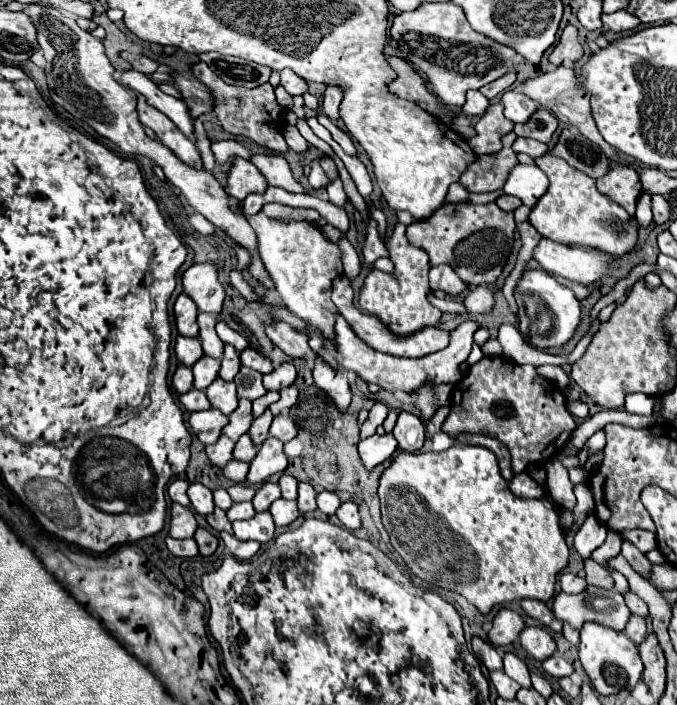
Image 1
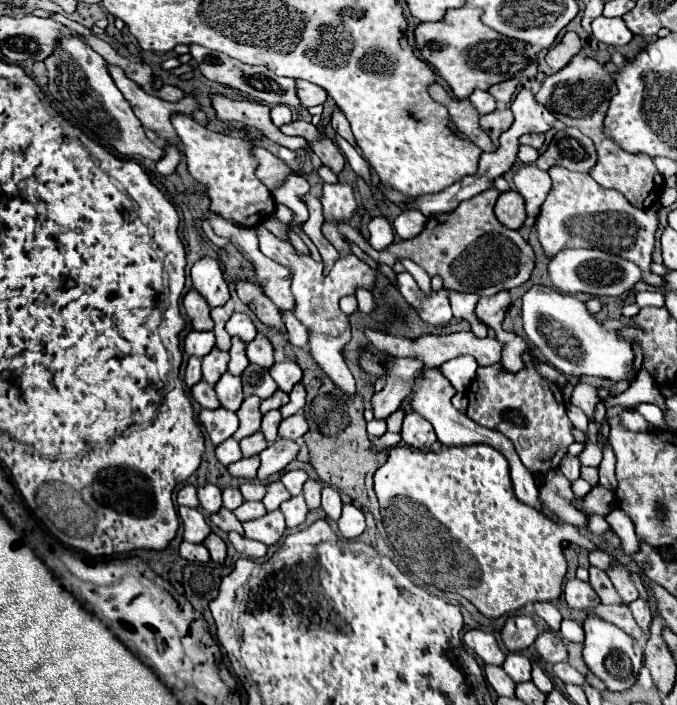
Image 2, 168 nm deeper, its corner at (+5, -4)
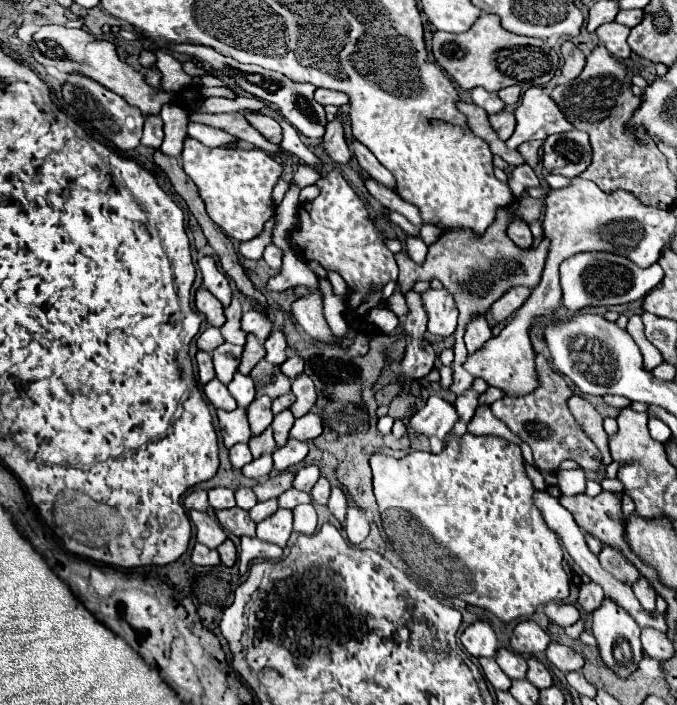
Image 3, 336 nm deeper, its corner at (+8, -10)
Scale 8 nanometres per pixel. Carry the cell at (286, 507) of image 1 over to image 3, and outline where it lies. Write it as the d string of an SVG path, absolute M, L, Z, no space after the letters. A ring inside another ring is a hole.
M300 504L292 510L294 514L294 532L312 534L316 530L316 512L312 504Z

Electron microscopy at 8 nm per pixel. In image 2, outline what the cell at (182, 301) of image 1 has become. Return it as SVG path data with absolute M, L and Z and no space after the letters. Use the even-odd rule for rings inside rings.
M197 290L187 292L187 296L183 298L183 306L193 330L213 330L215 324L211 320L211 308Z

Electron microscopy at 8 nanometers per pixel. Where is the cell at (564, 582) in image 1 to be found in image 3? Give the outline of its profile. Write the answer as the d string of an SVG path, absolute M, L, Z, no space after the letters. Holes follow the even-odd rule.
M588 582L580 586L580 594L578 594L578 608L582 612L594 612L596 608L600 608L600 604L604 602L604 592L598 584Z

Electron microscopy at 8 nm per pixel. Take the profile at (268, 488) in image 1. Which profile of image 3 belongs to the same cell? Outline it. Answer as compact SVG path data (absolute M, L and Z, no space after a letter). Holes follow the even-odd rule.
M290 488L288 492L284 492L284 494L278 496L278 506L280 508L288 508L288 510L292 510L298 504L306 504L306 502L310 502L310 494L294 490L294 488Z

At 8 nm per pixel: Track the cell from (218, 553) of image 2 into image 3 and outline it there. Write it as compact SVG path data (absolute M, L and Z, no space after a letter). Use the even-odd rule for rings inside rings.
M224 540L224 544L220 544L216 550L218 550L220 560L222 560L224 566L234 566L234 562L236 562L236 546L232 544L232 540Z

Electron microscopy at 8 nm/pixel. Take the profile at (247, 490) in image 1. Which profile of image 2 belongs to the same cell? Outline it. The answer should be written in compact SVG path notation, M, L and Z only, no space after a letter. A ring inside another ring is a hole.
M261 480L245 482L239 486L239 490L245 500L263 500L263 494L267 492L267 482L261 482Z

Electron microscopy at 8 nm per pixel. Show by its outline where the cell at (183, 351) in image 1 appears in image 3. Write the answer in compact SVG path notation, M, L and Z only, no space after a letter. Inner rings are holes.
M206 328L206 330L196 338L198 350L204 350L204 352L212 352L212 350L216 350L220 344L224 344L224 338L222 338L222 334L220 334L220 328Z

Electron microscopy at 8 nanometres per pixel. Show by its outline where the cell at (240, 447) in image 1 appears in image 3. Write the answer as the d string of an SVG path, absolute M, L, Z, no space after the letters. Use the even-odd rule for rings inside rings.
M266 428L264 434L250 438L248 448L250 448L250 452L252 452L254 458L260 458L260 456L266 454L266 452L274 452L274 450L276 450L276 442L274 442L274 438L272 438L272 428Z

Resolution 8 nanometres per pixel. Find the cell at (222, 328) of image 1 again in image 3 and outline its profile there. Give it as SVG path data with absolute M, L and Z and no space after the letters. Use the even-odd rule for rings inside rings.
M250 310L250 312L244 312L242 314L242 320L240 320L242 328L246 334L254 334L260 342L264 342L272 330L272 324L268 322L268 318L264 316L264 312L260 310Z

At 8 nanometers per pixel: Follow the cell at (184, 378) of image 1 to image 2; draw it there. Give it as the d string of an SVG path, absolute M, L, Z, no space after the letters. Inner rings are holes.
M191 356L189 362L187 362L187 370L185 370L185 384L187 384L187 388L191 388L191 386L195 386L197 382L201 382L201 378L203 378L201 358Z

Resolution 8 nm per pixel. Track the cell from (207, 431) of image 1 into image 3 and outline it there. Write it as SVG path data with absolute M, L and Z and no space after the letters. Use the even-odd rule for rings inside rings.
M236 408L232 412L226 410L218 410L218 428L220 428L220 436L226 448L234 446L236 442L248 442L250 440L250 426L246 420L246 408Z

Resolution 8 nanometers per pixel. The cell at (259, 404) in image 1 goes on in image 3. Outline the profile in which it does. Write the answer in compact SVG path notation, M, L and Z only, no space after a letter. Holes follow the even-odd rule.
M288 392L288 394L284 394L284 396L280 396L280 398L276 398L276 400L272 400L272 412L274 414L278 414L278 412L282 412L282 410L286 410L286 408L290 408L292 404L294 404L294 394L292 392Z

